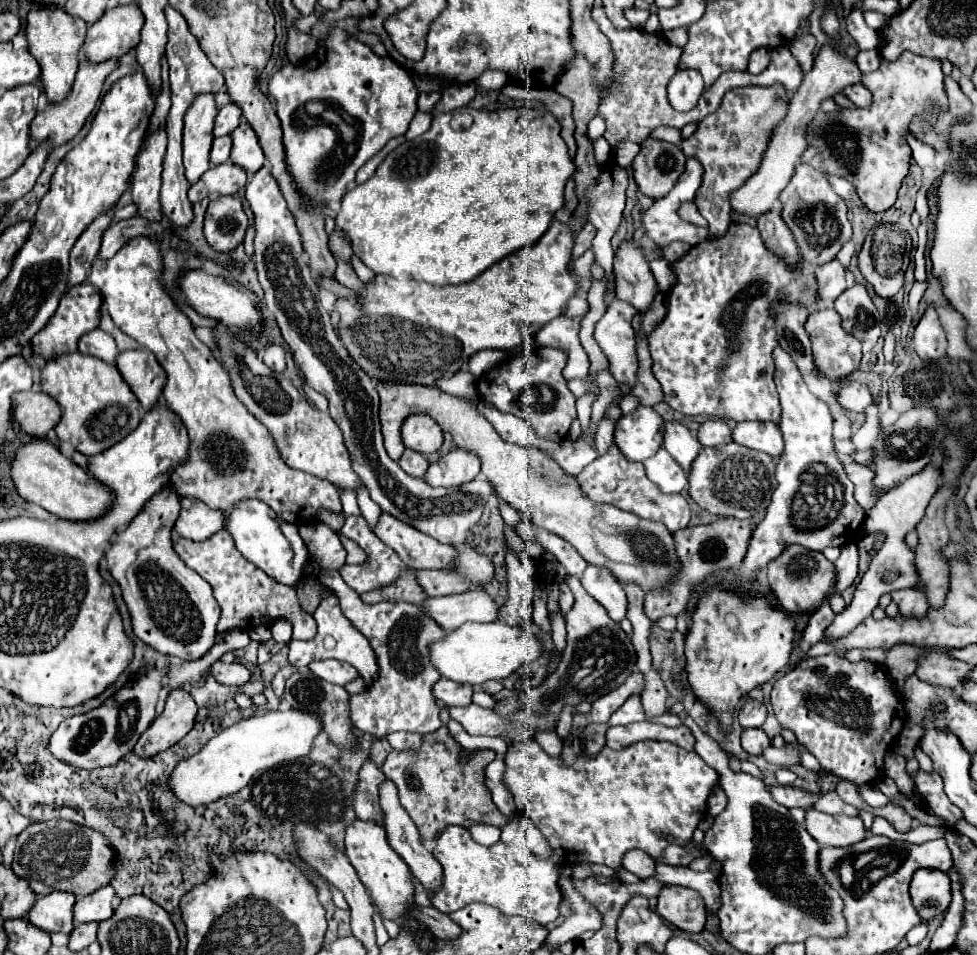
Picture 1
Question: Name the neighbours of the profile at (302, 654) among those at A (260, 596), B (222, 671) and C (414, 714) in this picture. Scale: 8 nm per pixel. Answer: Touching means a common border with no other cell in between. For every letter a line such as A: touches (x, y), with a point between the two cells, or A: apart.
A: touches (315, 634)
B: apart
C: touches (357, 631)

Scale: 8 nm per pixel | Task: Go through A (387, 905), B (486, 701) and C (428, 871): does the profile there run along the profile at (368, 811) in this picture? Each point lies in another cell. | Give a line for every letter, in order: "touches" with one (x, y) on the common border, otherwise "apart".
A: touches (368, 819)
B: apart
C: touches (377, 799)

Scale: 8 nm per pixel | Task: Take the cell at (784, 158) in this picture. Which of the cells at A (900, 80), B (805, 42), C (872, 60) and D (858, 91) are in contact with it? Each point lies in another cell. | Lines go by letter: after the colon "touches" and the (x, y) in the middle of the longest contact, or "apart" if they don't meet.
A: touches (806, 125)
B: touches (812, 65)
C: touches (857, 66)
D: touches (850, 85)

